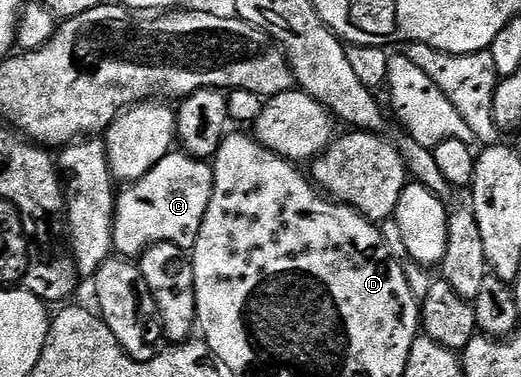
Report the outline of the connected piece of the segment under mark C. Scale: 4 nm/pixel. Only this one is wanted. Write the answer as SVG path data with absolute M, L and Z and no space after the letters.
M183 151L167 153L145 177L131 182L116 198L116 222L112 239L117 246L151 247L171 243L181 247L196 244L206 207L214 187L212 166L207 160L189 157Z

